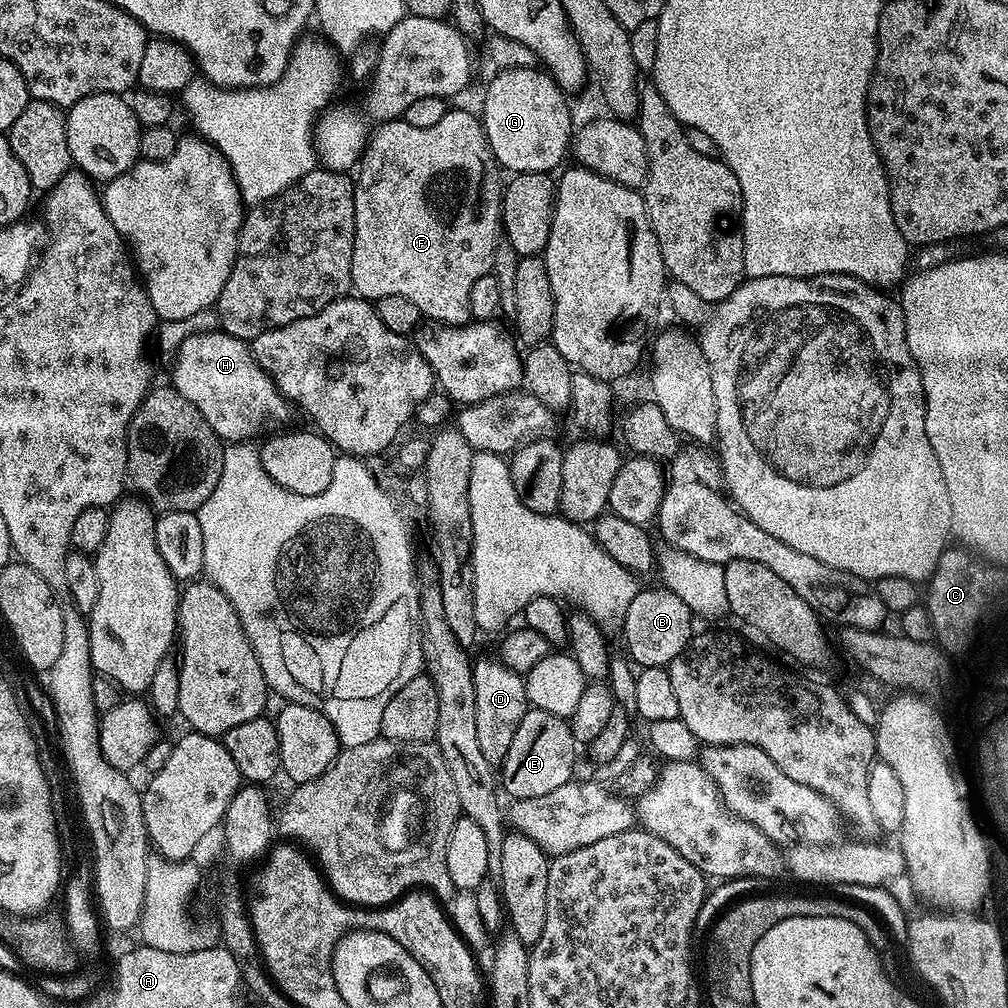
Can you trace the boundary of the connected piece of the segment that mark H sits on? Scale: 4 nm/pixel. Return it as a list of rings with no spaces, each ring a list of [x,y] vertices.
[[[215,331],[200,332],[181,342],[172,368],[171,383],[176,392],[210,422],[221,441],[256,442],[287,429],[288,419],[294,413],[293,405],[262,370],[251,347],[229,332]]]

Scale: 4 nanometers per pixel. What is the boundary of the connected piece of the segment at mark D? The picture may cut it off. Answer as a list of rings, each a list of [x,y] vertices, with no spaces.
[[[493,658],[480,661],[477,659],[472,677],[476,683],[474,719],[478,726],[478,747],[488,764],[500,766],[510,750],[510,742],[514,742],[514,730],[518,730],[518,722],[522,722],[530,707],[526,698],[524,676],[513,668],[505,667],[499,659]]]

